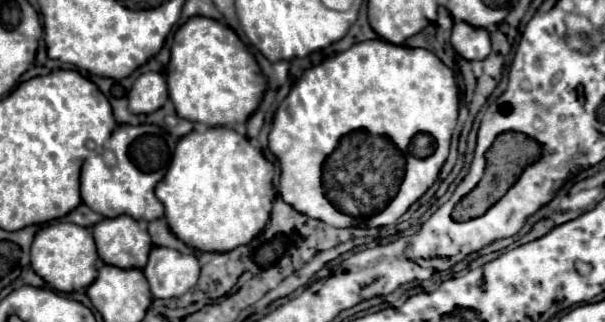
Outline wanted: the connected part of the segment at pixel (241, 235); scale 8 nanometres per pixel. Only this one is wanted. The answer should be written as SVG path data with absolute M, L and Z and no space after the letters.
M209 127L205 131L191 131L179 139L169 171L155 187L157 199L165 207L165 219L169 229L189 247L199 251L227 253L239 245L247 245L257 237L271 215L271 203L275 199L273 189L273 165L255 149L247 137L229 127Z

